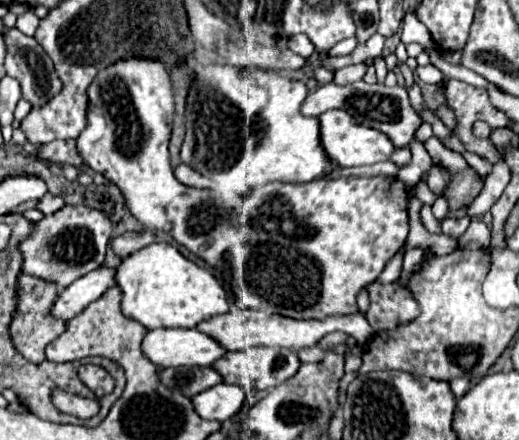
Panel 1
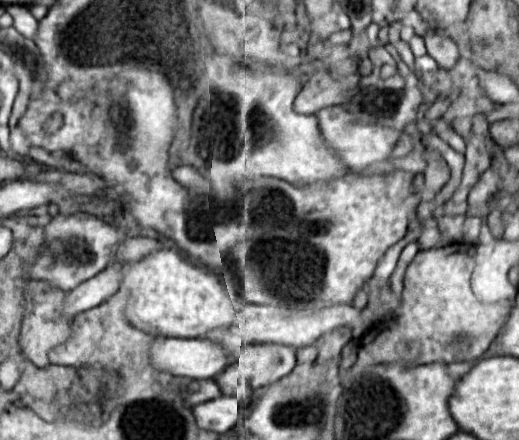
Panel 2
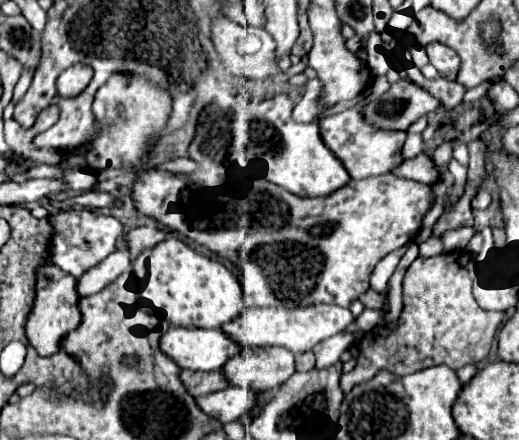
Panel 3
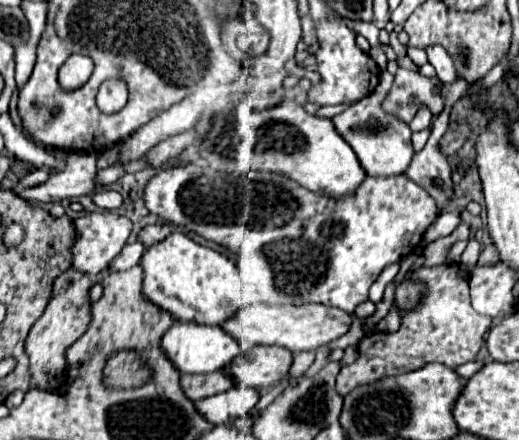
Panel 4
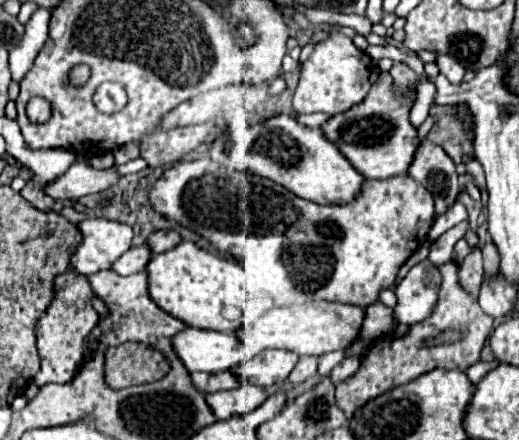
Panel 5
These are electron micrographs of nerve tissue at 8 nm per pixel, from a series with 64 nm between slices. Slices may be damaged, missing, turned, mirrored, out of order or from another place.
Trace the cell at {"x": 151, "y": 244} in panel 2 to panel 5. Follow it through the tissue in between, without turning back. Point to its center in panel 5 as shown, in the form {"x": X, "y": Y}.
{"x": 159, "y": 242}

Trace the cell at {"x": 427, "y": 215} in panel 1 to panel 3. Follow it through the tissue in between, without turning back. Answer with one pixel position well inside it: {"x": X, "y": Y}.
{"x": 432, "y": 246}

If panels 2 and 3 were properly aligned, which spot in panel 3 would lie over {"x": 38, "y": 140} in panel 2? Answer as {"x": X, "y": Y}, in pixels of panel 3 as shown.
{"x": 30, "y": 136}

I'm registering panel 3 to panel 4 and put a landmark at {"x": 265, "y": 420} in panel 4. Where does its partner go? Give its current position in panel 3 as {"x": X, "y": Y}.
{"x": 267, "y": 422}

